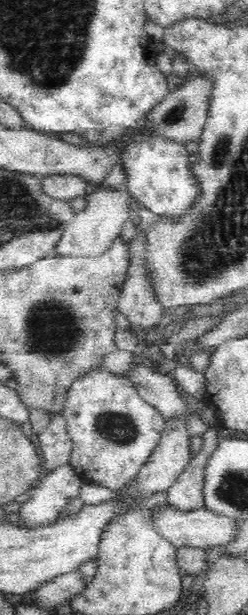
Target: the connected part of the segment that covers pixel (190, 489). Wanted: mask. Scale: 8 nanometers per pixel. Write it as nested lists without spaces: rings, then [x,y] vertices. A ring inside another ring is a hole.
[[[210,427],[203,434],[202,450],[192,455],[189,466],[183,470],[167,490],[168,506],[183,512],[206,508],[203,494],[205,470],[209,458],[213,456],[219,444],[218,434],[219,432],[215,427]]]

